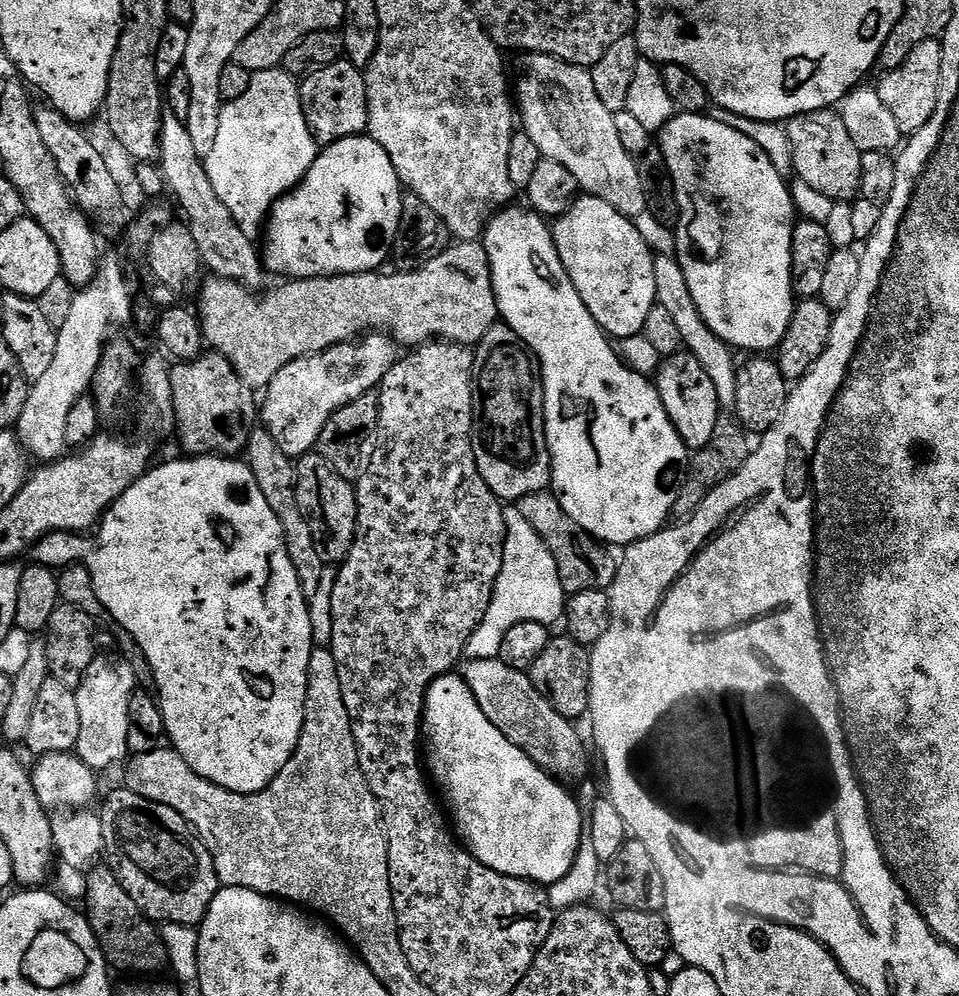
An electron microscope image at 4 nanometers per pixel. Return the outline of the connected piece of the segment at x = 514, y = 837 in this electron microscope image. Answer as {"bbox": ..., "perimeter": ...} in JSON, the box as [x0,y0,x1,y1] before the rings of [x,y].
{"bbox":[422,675,585,886],"perimeter":[[[463,675],[439,676],[428,688],[422,717],[422,740],[432,753],[427,753],[426,764],[436,771],[436,780],[448,788],[452,808],[456,811],[454,824],[463,843],[478,862],[498,870],[498,874],[530,880],[534,884],[549,886],[564,878],[578,854],[585,813],[580,804],[567,792],[565,785],[549,772],[539,768],[478,706],[470,686]]]}

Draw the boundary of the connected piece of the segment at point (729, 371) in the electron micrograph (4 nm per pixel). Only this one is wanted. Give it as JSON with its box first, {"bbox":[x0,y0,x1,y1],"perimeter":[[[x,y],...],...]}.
{"bbox":[654,254,738,410],"perimeter":[[[662,254],[656,256],[654,262],[654,286],[656,287],[656,302],[666,306],[666,311],[672,315],[674,323],[682,334],[682,345],[687,351],[702,362],[706,374],[710,374],[710,382],[714,382],[714,390],[718,390],[718,402],[721,409],[732,410],[736,407],[736,395],[738,394],[738,382],[736,381],[736,370],[738,360],[735,360],[733,349],[729,348],[714,330],[706,324],[702,314],[698,312],[698,306],[694,306],[694,298],[690,298],[690,286],[686,286],[686,274],[682,266],[676,261],[675,255]]]}

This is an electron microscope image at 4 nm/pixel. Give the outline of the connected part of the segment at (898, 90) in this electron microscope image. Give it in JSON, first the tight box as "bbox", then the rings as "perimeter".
{"bbox":[878,40,942,134],"perimeter":[[[927,40],[922,42],[922,46],[914,46],[910,53],[910,58],[902,62],[894,70],[884,72],[884,81],[878,84],[878,91],[882,102],[886,102],[886,107],[890,109],[890,114],[894,114],[894,119],[898,121],[901,133],[911,134],[922,130],[926,122],[934,118],[934,114],[939,112],[942,103],[940,100],[940,83],[942,82],[942,44],[940,40]]]}

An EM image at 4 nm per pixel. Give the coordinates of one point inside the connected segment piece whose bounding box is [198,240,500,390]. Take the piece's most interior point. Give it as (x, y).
(452, 298)

